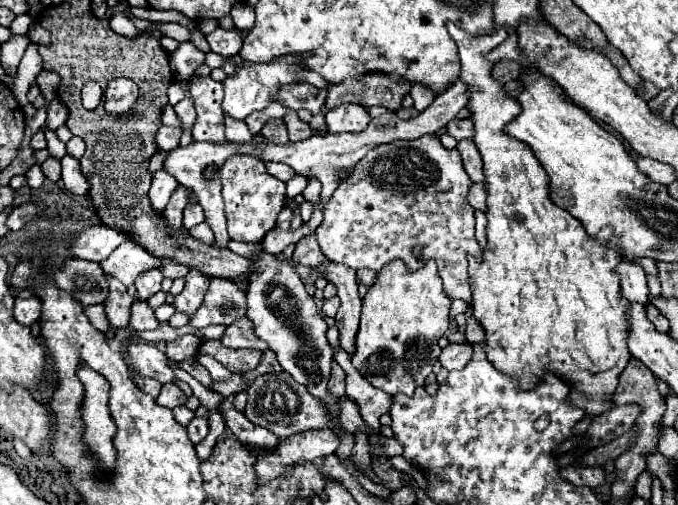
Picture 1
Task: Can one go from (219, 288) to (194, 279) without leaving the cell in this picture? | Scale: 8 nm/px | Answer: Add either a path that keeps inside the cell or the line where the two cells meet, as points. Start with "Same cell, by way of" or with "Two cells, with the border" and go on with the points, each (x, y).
Two cells, with the border (190, 317), (194, 316), (195, 312), (198, 311), (198, 309), (202, 306), (204, 297), (206, 296), (207, 288), (209, 287), (210, 277)

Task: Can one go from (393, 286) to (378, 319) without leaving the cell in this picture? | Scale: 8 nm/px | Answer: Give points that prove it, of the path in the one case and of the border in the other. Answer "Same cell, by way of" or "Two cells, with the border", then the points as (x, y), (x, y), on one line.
Same cell, by way of (384, 314)

